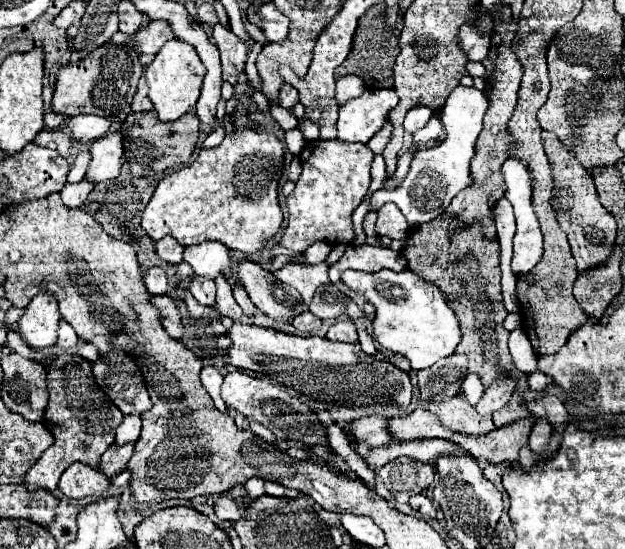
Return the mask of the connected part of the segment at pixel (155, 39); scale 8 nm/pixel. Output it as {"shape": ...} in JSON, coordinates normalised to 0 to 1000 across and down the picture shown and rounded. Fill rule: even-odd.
{"shape":[[[245,36],[235,47],[229,47],[219,62],[213,62],[210,71],[222,95],[229,98],[251,98],[258,84],[274,73],[280,62],[270,51],[270,40],[264,36]]]}

